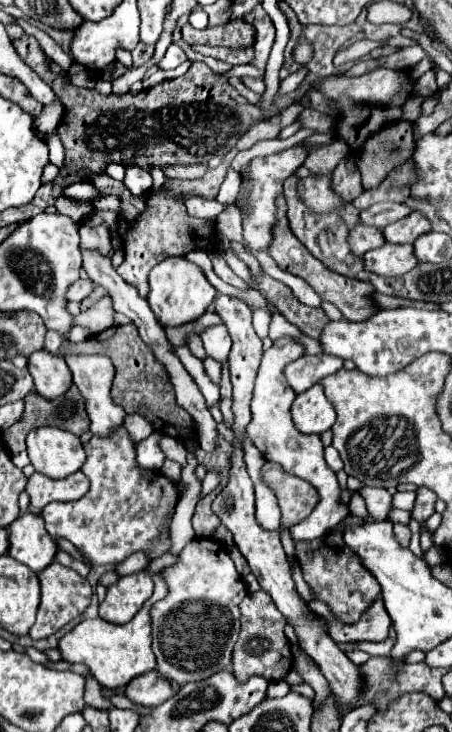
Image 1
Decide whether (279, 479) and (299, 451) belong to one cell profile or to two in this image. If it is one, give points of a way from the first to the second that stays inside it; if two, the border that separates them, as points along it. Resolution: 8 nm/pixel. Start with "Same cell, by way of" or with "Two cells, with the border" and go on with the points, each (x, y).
Two cells, with the border (265, 461), (279, 463), (284, 468), (284, 471), (300, 476), (304, 481), (308, 481), (317, 489), (319, 501), (316, 508), (302, 522), (289, 530)

